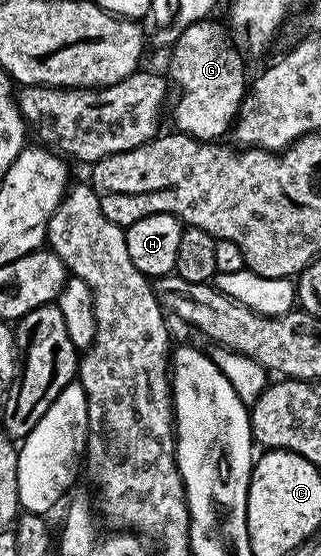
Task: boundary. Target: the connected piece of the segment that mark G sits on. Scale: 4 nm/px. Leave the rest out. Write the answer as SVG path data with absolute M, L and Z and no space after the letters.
M216 19L198 21L189 27L170 46L171 73L169 81L179 94L175 106L170 106L169 117L175 120L174 128L198 141L218 142L228 136L234 126L239 108L249 88L249 76L243 66L244 54L233 40L228 26Z

